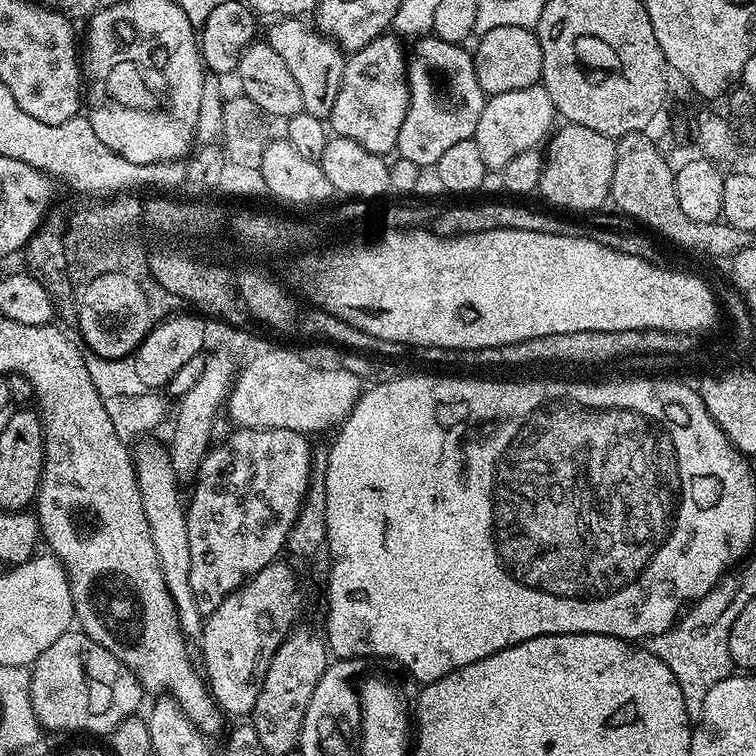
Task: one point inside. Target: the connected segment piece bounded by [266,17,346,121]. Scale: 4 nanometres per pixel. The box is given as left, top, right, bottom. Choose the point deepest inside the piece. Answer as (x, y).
(316, 62)

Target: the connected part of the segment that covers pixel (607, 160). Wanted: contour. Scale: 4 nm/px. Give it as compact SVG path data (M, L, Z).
M565 123L563 127L557 127L551 137L552 153L547 153L544 169L540 172L539 195L544 195L556 208L592 212L604 203L609 203L616 161L616 140L606 134L598 134L598 130L586 130L586 126Z

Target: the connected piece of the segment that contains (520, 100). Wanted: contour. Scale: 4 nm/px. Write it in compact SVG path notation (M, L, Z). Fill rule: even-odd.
M543 83L526 86L526 90L506 90L506 94L488 96L482 106L482 118L478 118L474 139L489 173L499 173L511 160L518 158L518 154L539 149L539 144L549 139L557 123L555 120L558 120L558 113Z

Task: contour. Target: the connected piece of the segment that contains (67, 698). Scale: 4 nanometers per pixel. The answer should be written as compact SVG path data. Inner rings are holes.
M70 630L46 646L42 654L30 666L30 702L34 706L34 714L38 718L41 729L52 732L97 732L107 737L127 718L141 711L140 703L146 699L146 693L140 680L126 665L106 646L94 642L88 635L79 630Z

